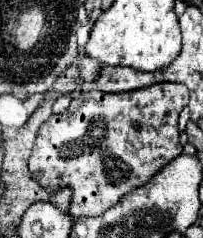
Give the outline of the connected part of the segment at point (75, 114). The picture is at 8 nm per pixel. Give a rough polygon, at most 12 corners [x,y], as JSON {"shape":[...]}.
{"shape":[[184,84],[82,90],[28,158],[100,216],[182,154]]}

